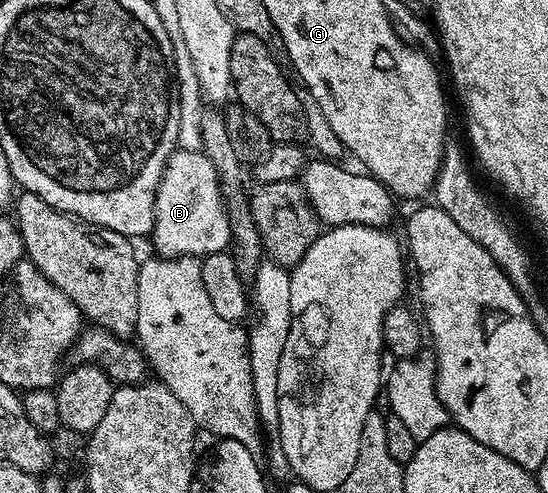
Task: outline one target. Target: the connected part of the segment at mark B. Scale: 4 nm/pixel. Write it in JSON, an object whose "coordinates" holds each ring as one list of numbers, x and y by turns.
{"coordinates":[[174,149,172,155,167,159,165,164,165,170,161,175,161,182,157,188,157,198,155,199,155,219,153,220,153,231,151,234,151,242,157,248,155,251,157,257,195,257,198,259,204,259,212,255,212,253,223,253,230,248,233,240,233,222,229,216,229,210,227,208,227,197,223,192,223,186,221,180,217,177,215,167,211,163,211,159,207,159,204,152,196,151,193,149]]}

